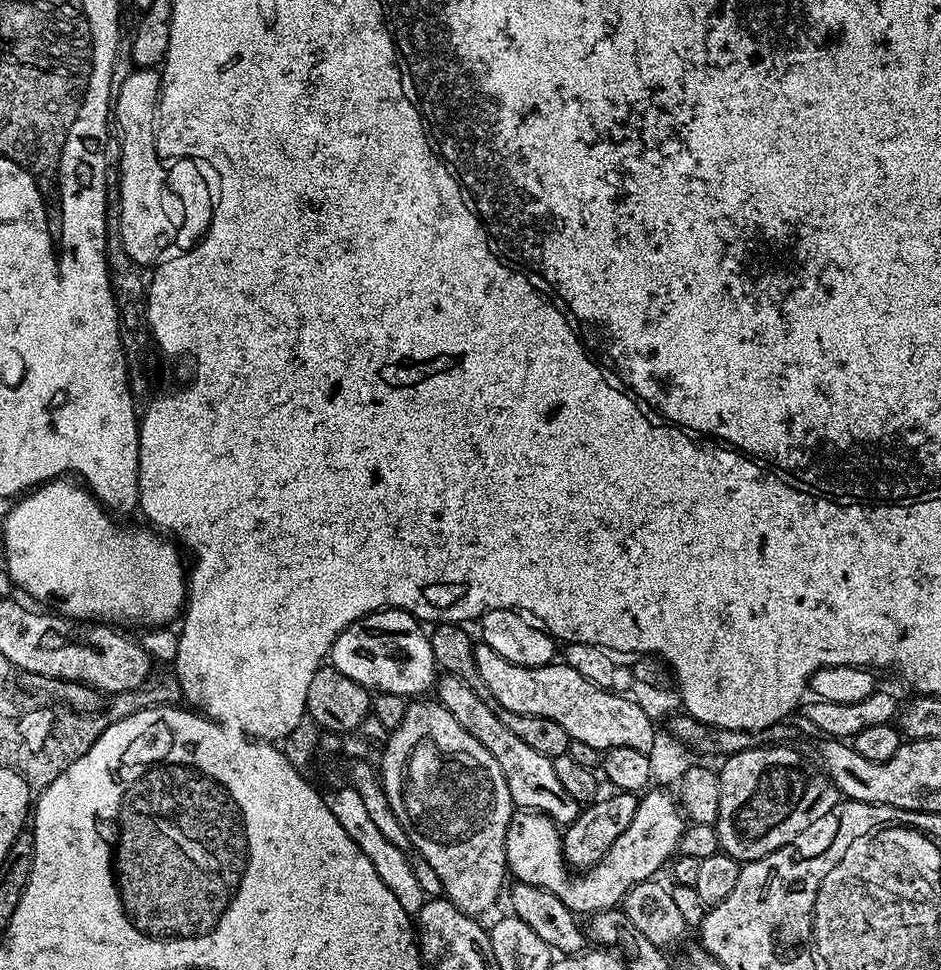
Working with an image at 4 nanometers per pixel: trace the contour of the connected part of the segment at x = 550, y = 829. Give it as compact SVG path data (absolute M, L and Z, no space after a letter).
M653 787L645 791L639 797L640 805L634 814L634 822L622 830L622 834L614 841L614 846L606 850L606 854L593 868L587 869L583 874L570 873L569 865L564 858L564 841L561 829L548 816L541 816L538 812L517 811L509 822L508 836L505 839L505 858L507 860L507 871L522 884L538 886L554 893L571 912L577 914L591 914L594 912L605 912L607 908L617 907L624 899L624 895L643 880L653 879L660 867L667 865L677 855L680 847L680 839L686 827L686 817L678 803L677 797L672 796L662 789Z

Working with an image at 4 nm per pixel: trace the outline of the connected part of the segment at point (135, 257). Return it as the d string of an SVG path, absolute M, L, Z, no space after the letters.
M136 68L126 78L122 87L114 93L114 120L122 128L122 158L121 166L121 202L122 214L120 215L120 227L118 229L122 238L122 246L126 246L126 254L138 266L155 265L161 259L158 254L160 244L171 247L177 239L174 234L174 226L170 226L162 211L161 195L161 159L156 153L156 126L158 123L158 113L160 110L160 82L162 76L156 68Z

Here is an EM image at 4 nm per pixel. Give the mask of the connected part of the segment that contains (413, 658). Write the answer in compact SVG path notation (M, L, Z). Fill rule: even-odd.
M381 609L355 620L332 643L329 652L331 665L374 692L396 693L416 698L433 689L438 678L432 641L422 630L423 625L409 612L400 609Z

